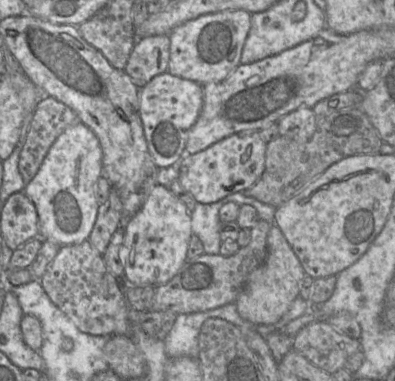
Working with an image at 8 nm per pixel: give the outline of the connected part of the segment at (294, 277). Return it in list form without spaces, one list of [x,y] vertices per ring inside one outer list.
[[[271,224],[267,235],[267,256],[264,263],[253,270],[235,300],[239,315],[257,325],[278,322],[299,296],[300,282],[306,275],[299,259],[293,252],[281,230]]]

